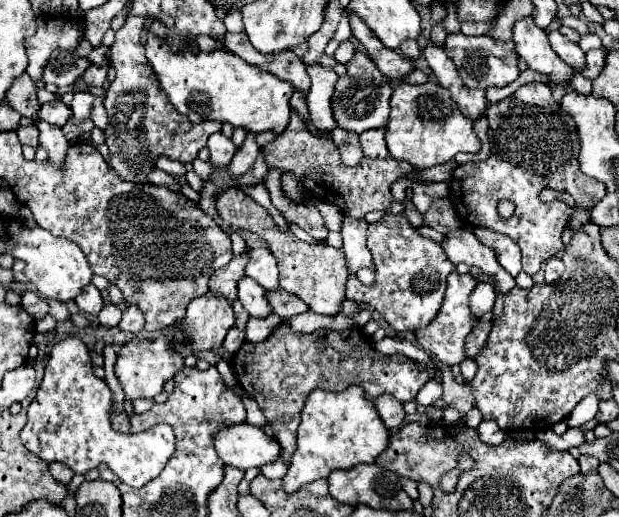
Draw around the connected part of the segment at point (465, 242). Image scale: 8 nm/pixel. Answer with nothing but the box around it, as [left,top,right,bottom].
[440,229,514,293]

